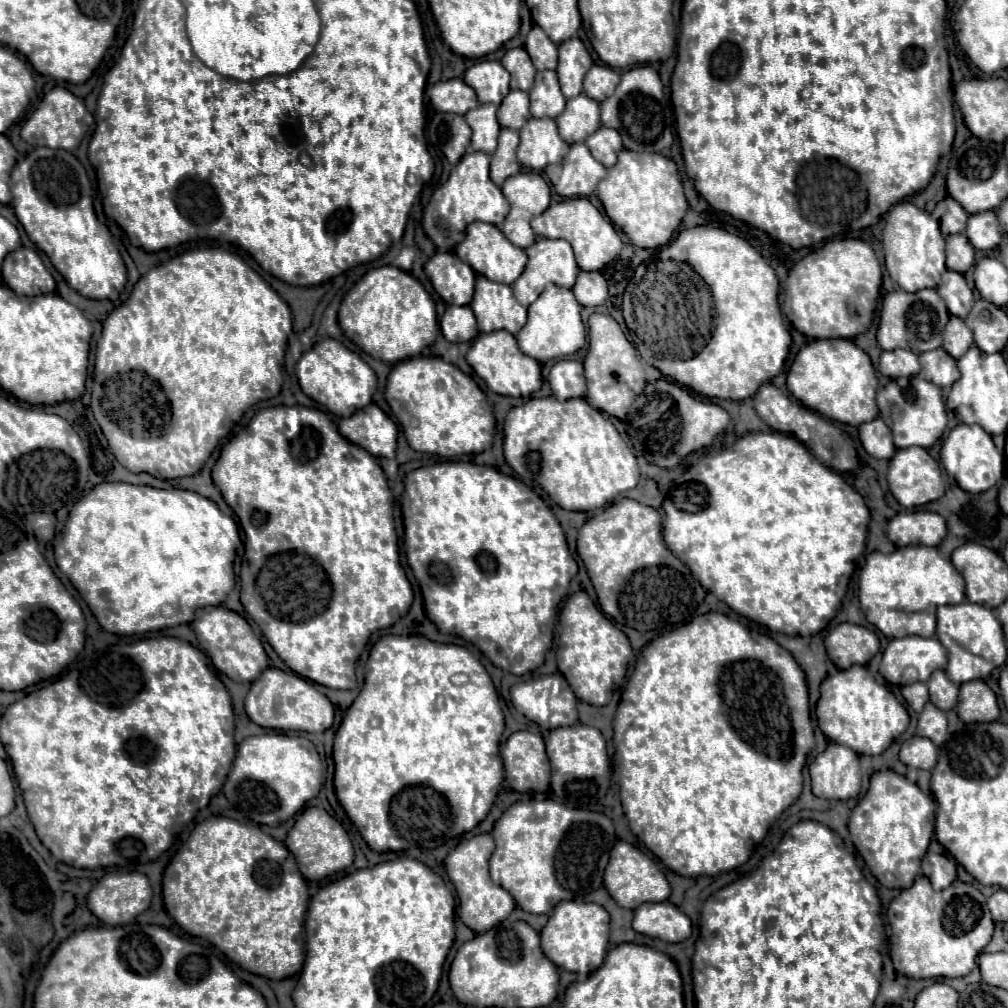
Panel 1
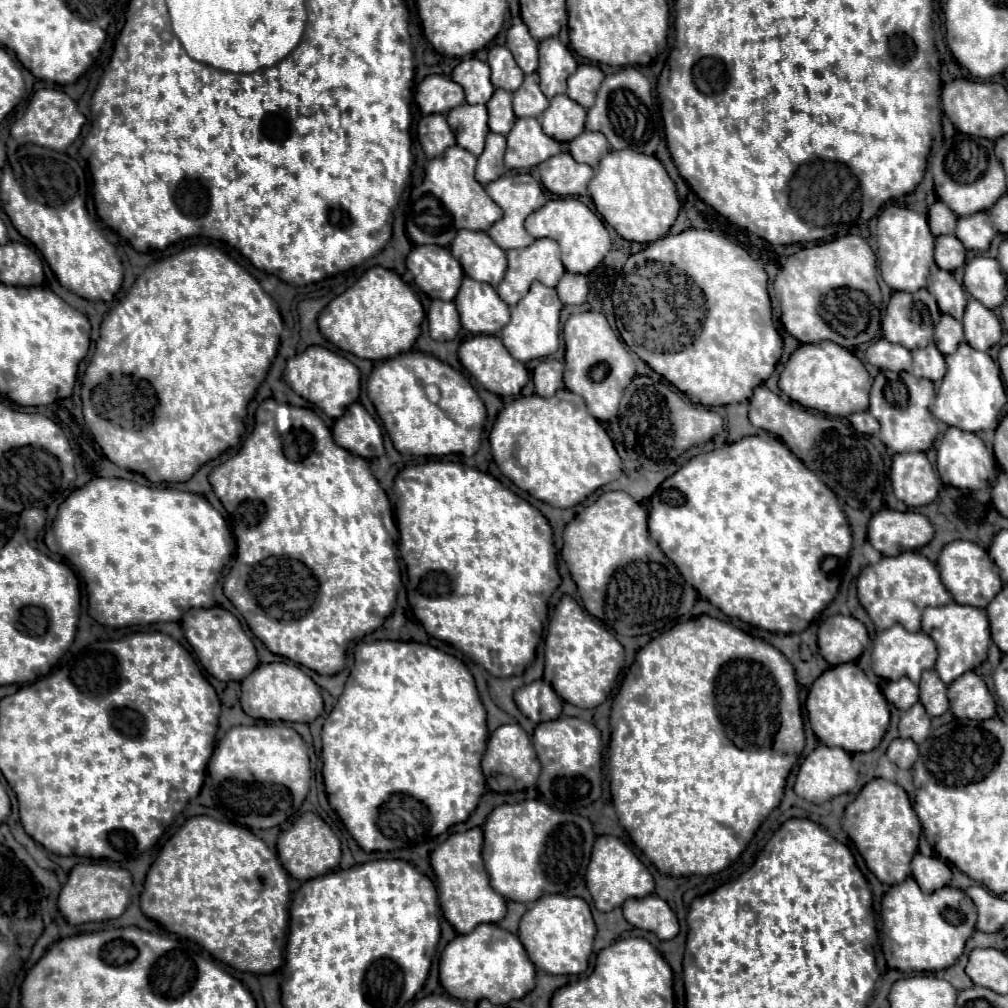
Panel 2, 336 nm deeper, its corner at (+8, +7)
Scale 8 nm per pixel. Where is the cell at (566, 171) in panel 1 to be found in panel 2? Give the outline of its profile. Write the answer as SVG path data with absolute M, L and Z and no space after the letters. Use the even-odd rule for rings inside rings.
M559 141L561 153L539 165L539 175L547 191L559 197L585 197L587 183L593 177L589 165L577 163L565 149L570 141Z

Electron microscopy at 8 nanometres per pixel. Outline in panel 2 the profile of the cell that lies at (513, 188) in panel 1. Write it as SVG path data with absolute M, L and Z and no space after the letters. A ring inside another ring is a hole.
M517 173L517 175L503 175L497 181L493 181L491 185L485 187L487 195L503 209L503 219L499 219L497 223L493 223L493 227L487 231L489 237L501 247L501 249L519 249L519 247L527 247L531 245L535 239L525 231L523 221L539 207L543 207L547 203L547 197L541 191L541 185L529 175L529 173Z

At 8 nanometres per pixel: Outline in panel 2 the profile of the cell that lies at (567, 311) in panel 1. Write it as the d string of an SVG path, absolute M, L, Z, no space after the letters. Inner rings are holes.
M535 281L531 285L529 293L515 305L511 307L511 321L501 329L501 339L507 351L517 359L517 361L531 361L531 359L541 359L547 355L553 355L559 347L559 311L561 311L561 301L555 293L555 289L541 285Z

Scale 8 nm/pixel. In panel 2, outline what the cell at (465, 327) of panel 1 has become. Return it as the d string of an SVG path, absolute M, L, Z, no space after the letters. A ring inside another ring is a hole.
M433 299L427 311L427 321L429 321L429 335L435 341L451 341L457 337L461 329L459 313L453 301Z

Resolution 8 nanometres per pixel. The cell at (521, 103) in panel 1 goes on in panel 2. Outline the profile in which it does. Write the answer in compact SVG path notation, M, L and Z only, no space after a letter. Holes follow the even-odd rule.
M495 89L491 101L487 101L487 111L489 111L489 129L493 133L503 133L507 135L511 131L511 125L515 123L515 113L511 109L513 95L505 89Z

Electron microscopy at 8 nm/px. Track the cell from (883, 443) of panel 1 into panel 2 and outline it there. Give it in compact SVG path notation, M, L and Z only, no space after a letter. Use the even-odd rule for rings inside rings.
M869 411L853 413L849 417L849 421L855 427L855 431L859 431L859 433L867 433L867 435L877 435L879 433L879 421L875 421L875 417L871 417Z

